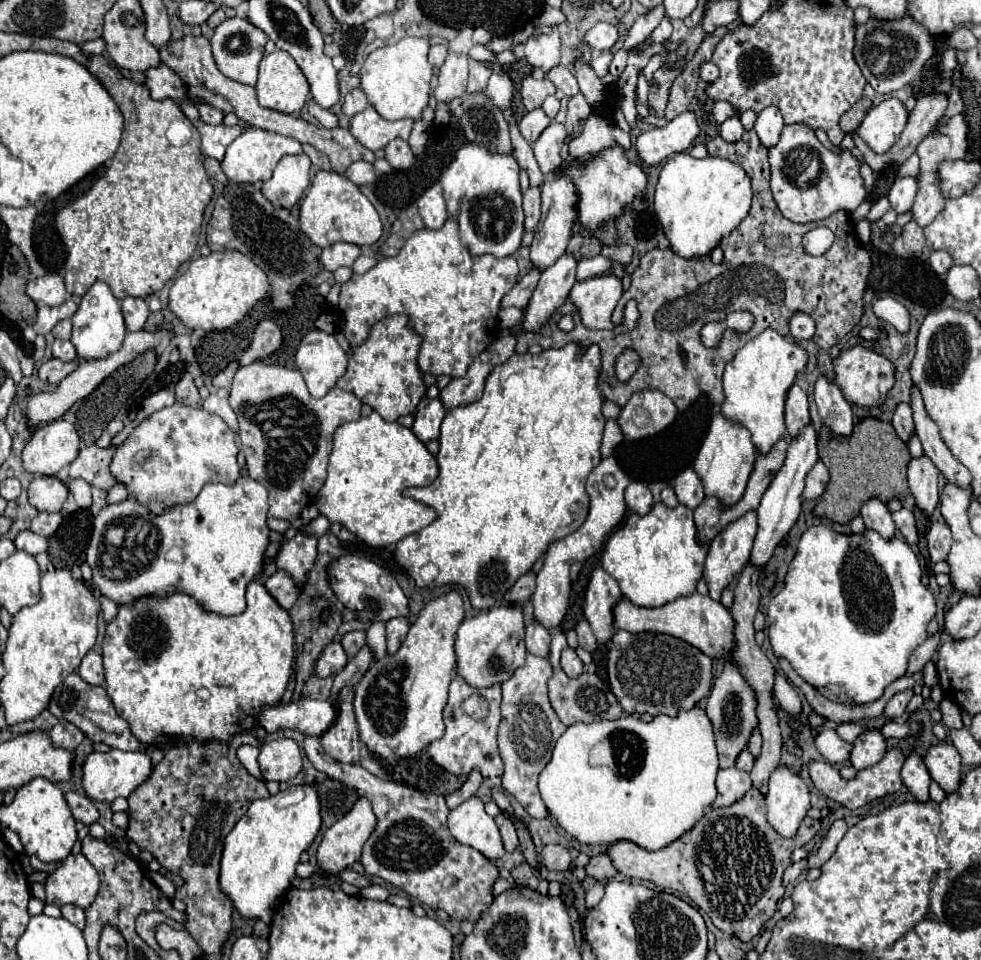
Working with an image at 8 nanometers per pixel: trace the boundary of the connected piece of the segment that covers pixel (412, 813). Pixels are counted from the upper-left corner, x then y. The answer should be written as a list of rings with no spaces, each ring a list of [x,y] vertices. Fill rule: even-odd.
[[[306,737],[304,751],[318,771],[324,771],[328,777],[338,779],[348,787],[356,787],[358,793],[372,803],[378,823],[364,843],[360,859],[368,875],[384,879],[396,889],[408,893],[412,899],[432,909],[442,909],[458,921],[468,919],[474,923],[480,913],[488,909],[492,903],[490,887],[498,879],[498,869],[476,849],[460,845],[448,833],[446,817],[450,809],[446,807],[442,795],[420,793],[412,787],[380,779],[358,765],[344,765],[340,761],[334,761],[328,753],[324,753],[318,737]],[[450,875],[456,879],[456,883],[444,887],[444,881]]]

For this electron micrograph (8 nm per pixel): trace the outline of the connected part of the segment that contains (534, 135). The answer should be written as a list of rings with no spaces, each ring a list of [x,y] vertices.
[[[538,107],[538,109],[534,109],[534,111],[530,111],[530,113],[526,113],[526,115],[522,117],[522,121],[518,123],[518,129],[520,129],[520,133],[522,133],[522,137],[524,137],[526,141],[534,143],[548,125],[550,125],[550,119],[548,119],[546,113],[542,113],[542,109]]]

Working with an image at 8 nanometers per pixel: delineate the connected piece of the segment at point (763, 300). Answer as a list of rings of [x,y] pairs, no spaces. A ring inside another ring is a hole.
[[[754,129],[746,131],[744,137],[736,143],[728,143],[724,141],[722,137],[714,137],[708,141],[708,155],[712,157],[724,157],[724,159],[730,159],[734,163],[740,163],[746,173],[750,175],[752,179],[752,189],[754,189],[754,199],[752,199],[752,209],[748,213],[748,217],[728,235],[722,239],[722,251],[724,251],[724,261],[720,265],[712,263],[708,255],[702,255],[702,257],[692,257],[692,259],[684,259],[684,257],[678,257],[670,247],[668,249],[652,249],[648,251],[642,259],[640,259],[640,265],[638,269],[632,273],[632,285],[628,291],[624,291],[620,303],[616,305],[614,309],[614,315],[612,315],[612,323],[614,325],[620,325],[624,321],[624,305],[630,301],[630,299],[636,299],[638,303],[638,311],[640,311],[640,317],[636,321],[636,327],[630,331],[630,333],[616,333],[614,329],[598,329],[598,331],[592,331],[592,329],[586,329],[582,325],[582,319],[580,315],[576,313],[576,305],[566,299],[564,305],[558,309],[558,313],[554,315],[554,319],[558,315],[572,315],[574,317],[574,331],[570,333],[570,341],[580,341],[584,345],[588,343],[596,343],[600,345],[602,349],[602,373],[600,373],[600,389],[602,389],[602,395],[604,399],[608,401],[614,401],[616,405],[624,407],[630,399],[632,393],[636,391],[642,391],[642,389],[660,389],[662,393],[666,393],[680,411],[684,411],[686,407],[690,407],[700,395],[708,395],[708,399],[712,399],[712,403],[716,405],[722,405],[724,401],[724,389],[722,389],[722,373],[724,373],[724,367],[734,359],[734,353],[746,345],[750,339],[754,339],[756,335],[760,335],[764,329],[772,327],[776,329],[780,335],[788,335],[788,321],[792,317],[792,313],[796,311],[804,311],[808,313],[814,321],[816,321],[816,335],[814,335],[814,343],[828,349],[828,347],[834,347],[844,335],[848,335],[862,319],[864,315],[864,307],[862,307],[862,299],[864,299],[864,291],[866,291],[866,281],[868,281],[868,275],[870,275],[870,253],[858,243],[856,239],[856,231],[854,231],[854,221],[850,217],[850,213],[846,211],[838,211],[838,213],[832,213],[828,219],[824,221],[816,221],[816,223],[806,223],[806,225],[798,225],[798,223],[792,223],[788,219],[782,217],[782,213],[778,211],[774,199],[772,199],[772,191],[770,191],[770,165],[768,165],[768,149],[760,143],[758,135]],[[820,225],[826,225],[828,229],[834,231],[836,235],[836,241],[834,245],[820,257],[812,257],[804,251],[804,245],[802,245],[802,237],[804,233],[808,233],[810,229],[816,229]],[[742,309],[748,309],[750,313],[754,313],[754,327],[750,329],[750,333],[744,333],[744,335],[732,335],[730,337],[730,329],[724,331],[720,343],[716,347],[706,347],[700,339],[700,329],[706,325],[706,323],[712,323],[712,321],[722,321],[726,319],[728,313],[732,311],[742,311]],[[618,345],[620,345],[620,351],[626,349],[626,347],[634,347],[638,349],[638,353],[642,355],[642,367],[634,373],[634,377],[628,381],[628,383],[620,383],[614,375],[614,361],[616,361],[616,355],[618,355]]]

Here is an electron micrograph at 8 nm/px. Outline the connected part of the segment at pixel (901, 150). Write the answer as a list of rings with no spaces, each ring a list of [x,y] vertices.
[[[946,49],[944,53],[942,53],[942,73],[946,73],[946,77],[942,77],[942,85],[938,85],[938,93],[934,93],[934,97],[920,97],[918,101],[916,101],[916,107],[914,107],[914,111],[910,113],[910,117],[908,117],[908,125],[906,125],[906,129],[904,129],[904,133],[902,133],[902,137],[900,137],[900,141],[896,143],[896,147],[892,147],[890,151],[886,151],[886,153],[882,153],[882,155],[878,155],[878,153],[874,153],[868,145],[866,145],[866,141],[862,141],[860,139],[860,135],[854,131],[852,133],[852,139],[854,139],[854,143],[856,143],[856,147],[860,149],[860,153],[862,153],[862,157],[864,157],[864,161],[872,167],[872,171],[874,173],[878,173],[878,171],[882,171],[882,169],[886,169],[888,165],[892,165],[892,163],[902,163],[904,159],[908,159],[912,153],[914,153],[914,149],[916,149],[916,145],[932,131],[932,127],[938,123],[938,119],[944,115],[944,111],[946,111],[946,105],[948,105],[948,91],[950,91],[950,87],[952,87],[952,73],[958,69],[958,57],[956,57],[956,49]]]

